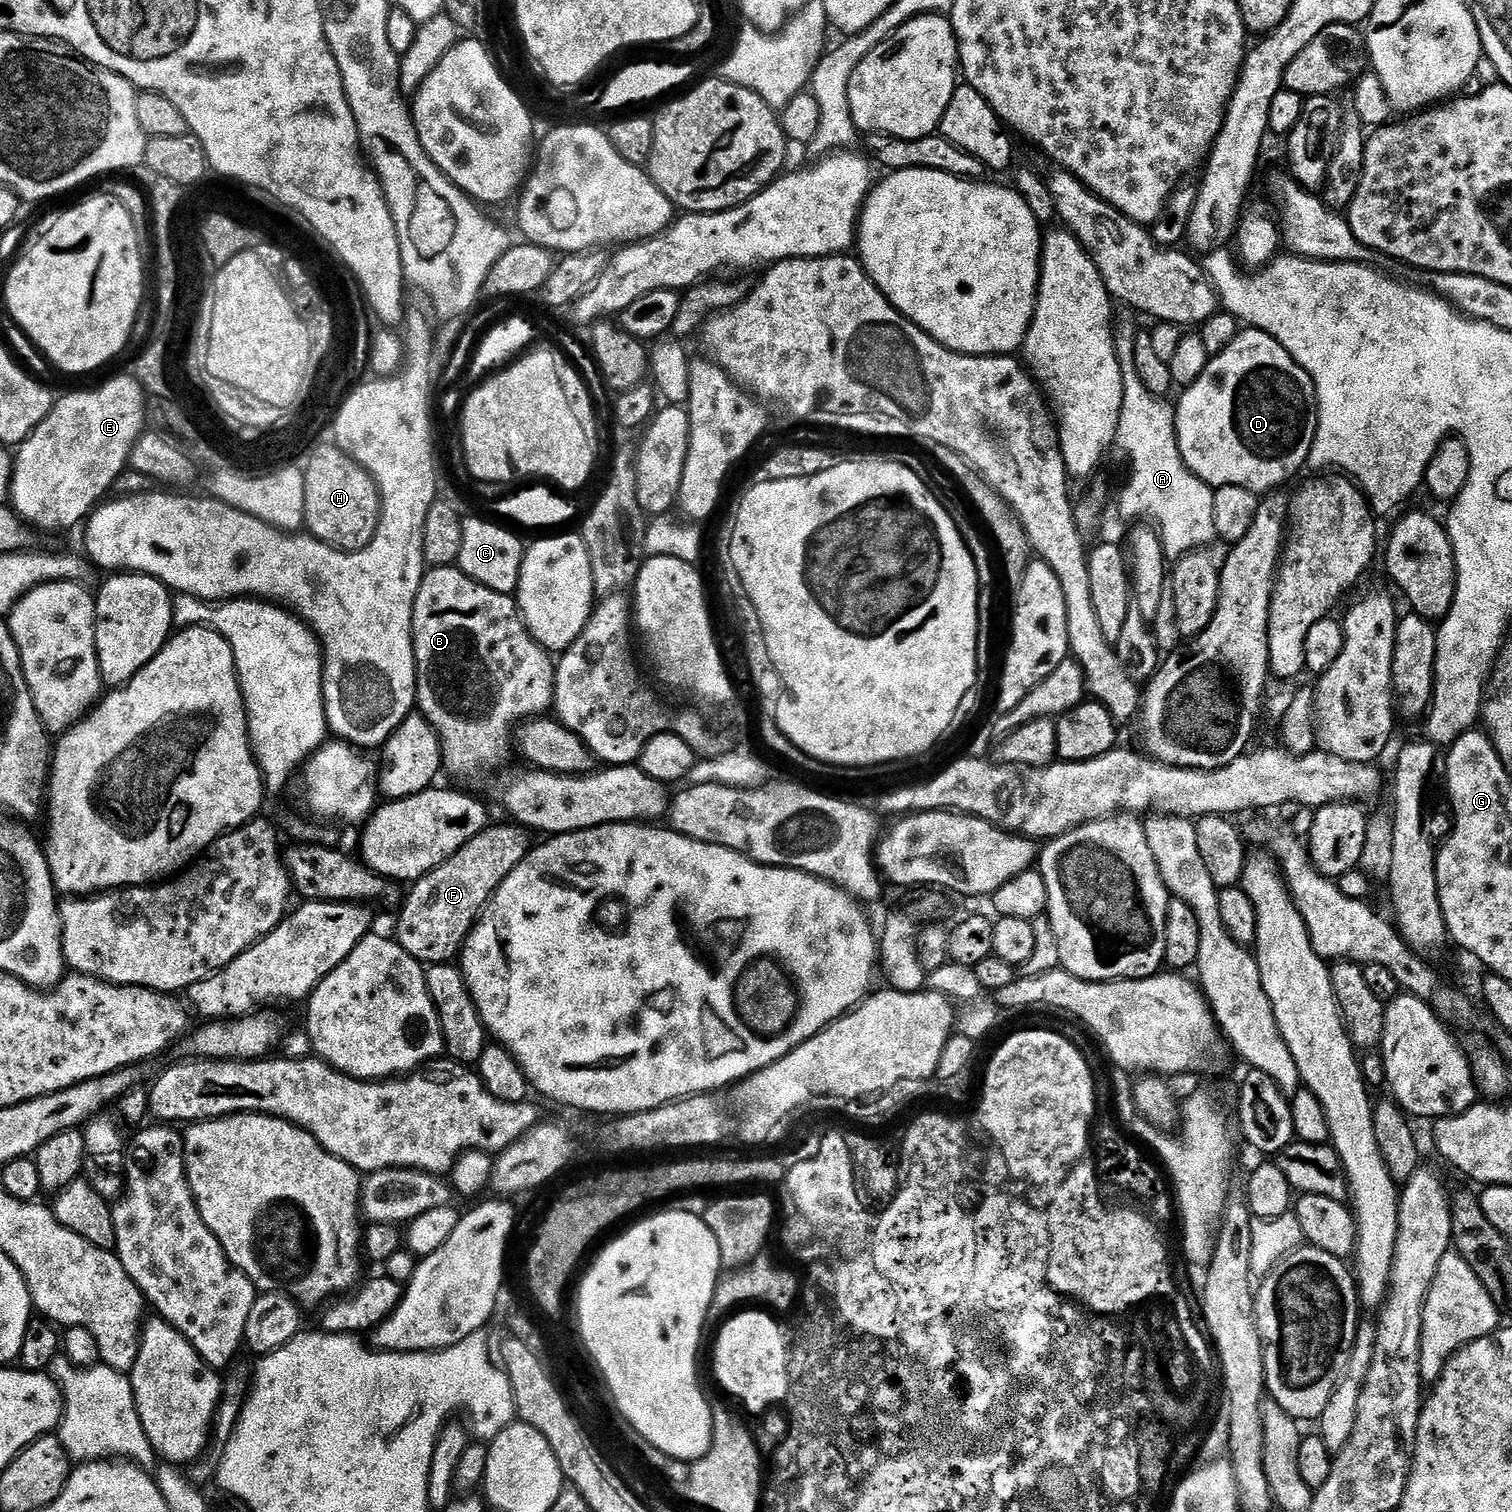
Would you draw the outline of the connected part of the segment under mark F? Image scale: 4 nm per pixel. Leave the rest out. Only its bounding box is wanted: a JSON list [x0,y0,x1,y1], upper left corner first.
[394,822,534,966]

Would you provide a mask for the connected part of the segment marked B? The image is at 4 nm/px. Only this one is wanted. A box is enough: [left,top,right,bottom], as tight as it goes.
[412,567,556,776]

